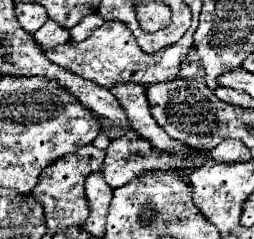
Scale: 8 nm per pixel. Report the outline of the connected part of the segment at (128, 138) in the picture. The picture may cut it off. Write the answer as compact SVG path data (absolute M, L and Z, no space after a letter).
M127 131L119 139L111 141L101 171L103 171L103 177L109 183L109 187L117 189L117 187L129 183L131 179L135 179L135 177L139 177L139 175L143 175L147 171L177 171L177 173L183 171L183 175L187 177L189 171L201 167L207 159L209 159L209 153L205 153L205 151L201 151L201 153L199 151L191 151L189 157L173 157L173 153L161 153L157 147L151 145L151 141L143 139L139 133Z

